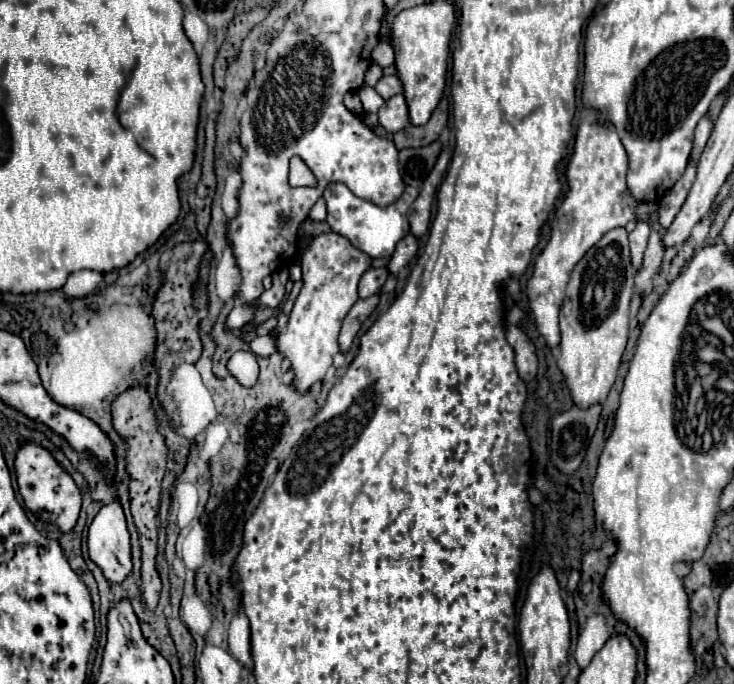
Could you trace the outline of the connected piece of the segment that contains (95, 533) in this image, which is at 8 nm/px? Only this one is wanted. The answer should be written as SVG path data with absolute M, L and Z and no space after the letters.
M116 497L112 503L104 505L102 511L94 517L90 529L88 529L88 555L90 559L102 569L104 577L110 583L122 583L128 575L132 575L132 551L130 551L130 533L126 525L126 515L120 505L120 499Z

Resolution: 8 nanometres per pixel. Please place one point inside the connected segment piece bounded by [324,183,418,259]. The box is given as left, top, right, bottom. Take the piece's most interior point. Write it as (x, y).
(375, 230)

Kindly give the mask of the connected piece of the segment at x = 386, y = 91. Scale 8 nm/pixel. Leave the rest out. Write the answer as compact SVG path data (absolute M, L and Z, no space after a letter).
M384 75L378 83L376 83L376 93L388 101L392 95L398 95L398 93L404 93L404 83L400 83L400 77L398 75Z

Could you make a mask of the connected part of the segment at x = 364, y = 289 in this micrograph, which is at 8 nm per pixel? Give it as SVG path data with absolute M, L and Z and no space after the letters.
M388 267L368 269L360 279L360 287L358 287L360 299L366 299L366 297L378 293L382 289L382 285L386 283L386 279L388 279Z

